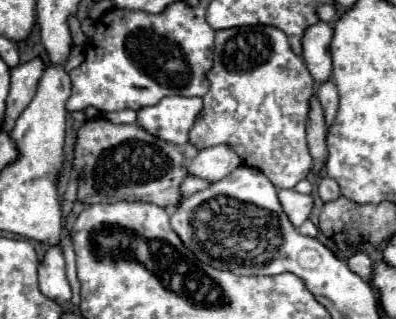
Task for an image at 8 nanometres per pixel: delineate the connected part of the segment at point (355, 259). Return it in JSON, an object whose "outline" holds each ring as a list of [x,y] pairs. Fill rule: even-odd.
{"outline":[[[356,250],[350,258],[348,258],[348,266],[352,272],[356,272],[358,276],[362,276],[366,282],[370,280],[372,274],[372,260],[368,258],[368,254],[364,254],[362,250]]]}

